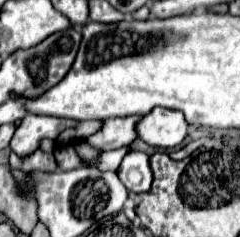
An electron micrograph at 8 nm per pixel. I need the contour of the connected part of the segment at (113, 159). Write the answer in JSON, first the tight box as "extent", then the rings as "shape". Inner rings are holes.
{"extent":[95,147,129,171],"shape":[[[121,147],[121,149],[102,152],[99,159],[95,159],[95,167],[103,167],[103,171],[117,171],[121,165],[123,155],[129,151],[129,147]]]}

